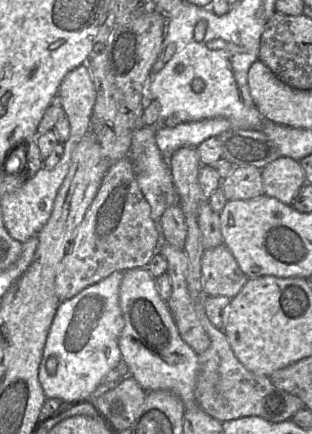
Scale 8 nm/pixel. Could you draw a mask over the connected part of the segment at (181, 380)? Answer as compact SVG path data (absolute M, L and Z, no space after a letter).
M134 267L124 271L119 288L119 305L124 326L118 338L121 357L128 366L129 375L146 391L164 390L176 395L185 409L197 407L195 386L198 375L198 354L180 337L173 316L158 294L156 279L145 267Z

